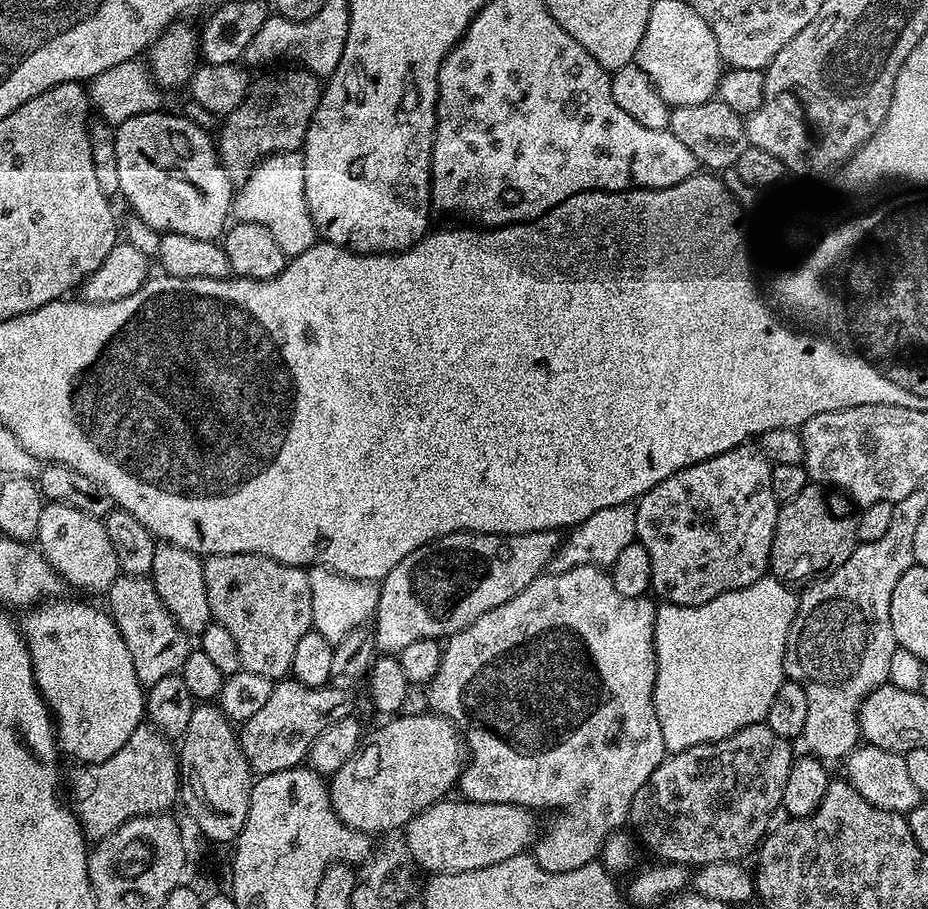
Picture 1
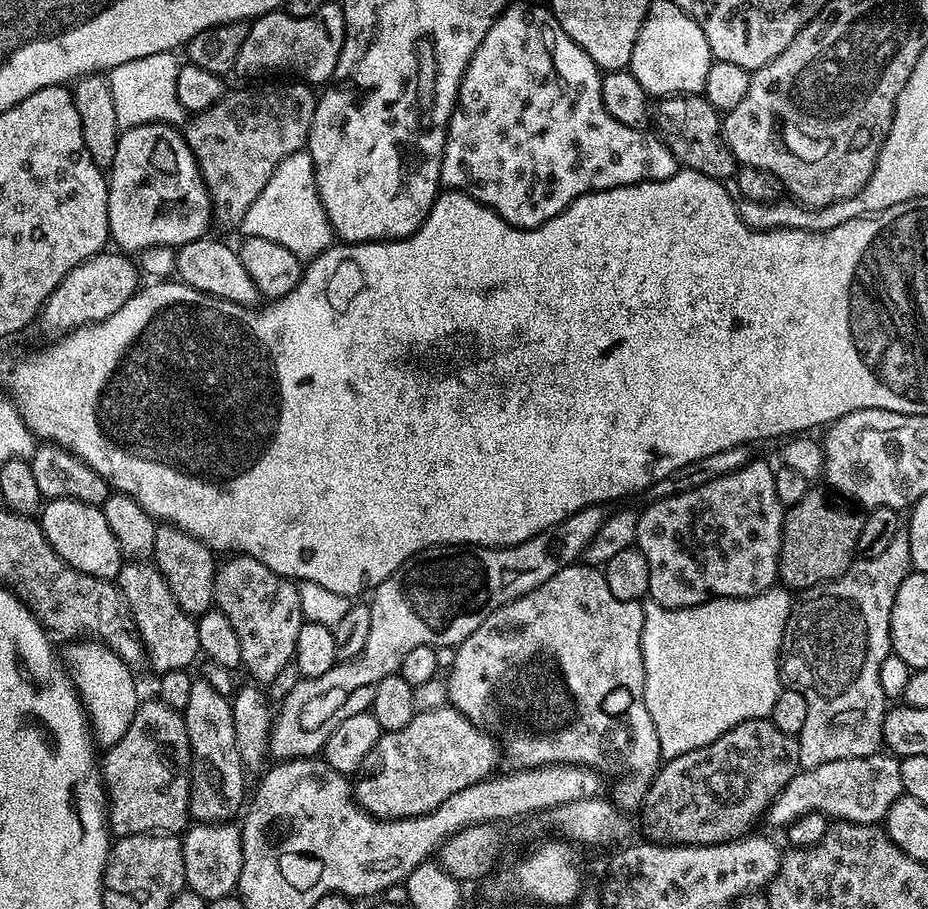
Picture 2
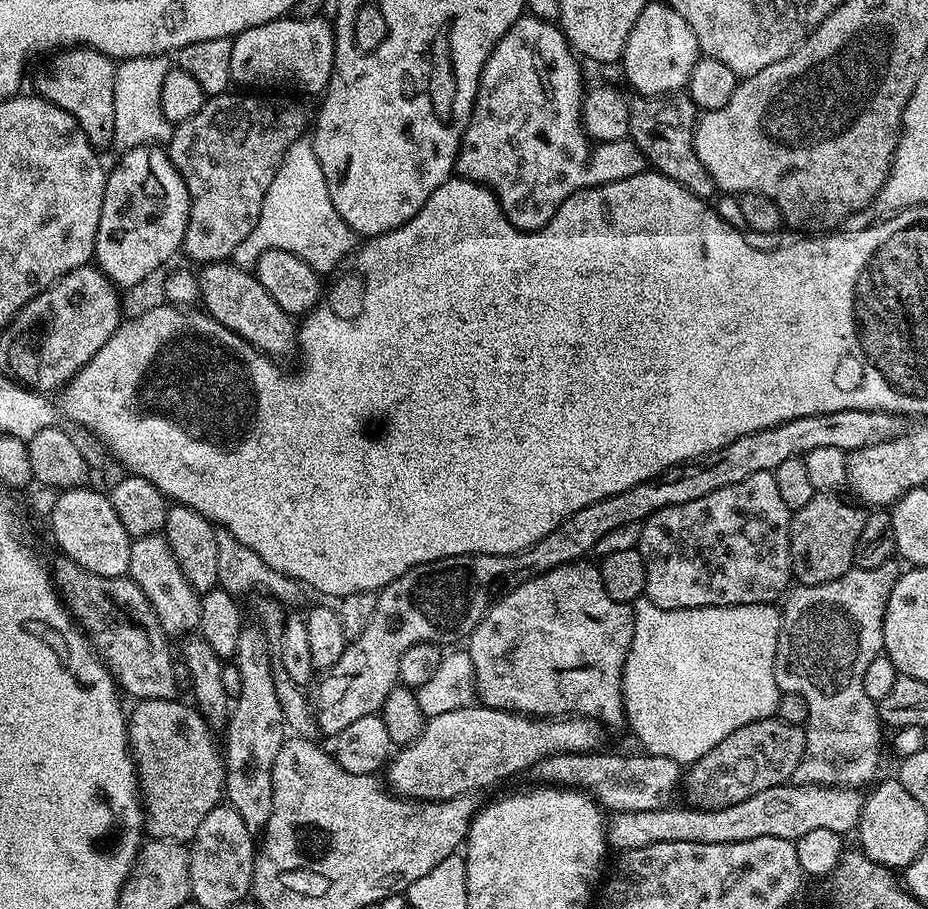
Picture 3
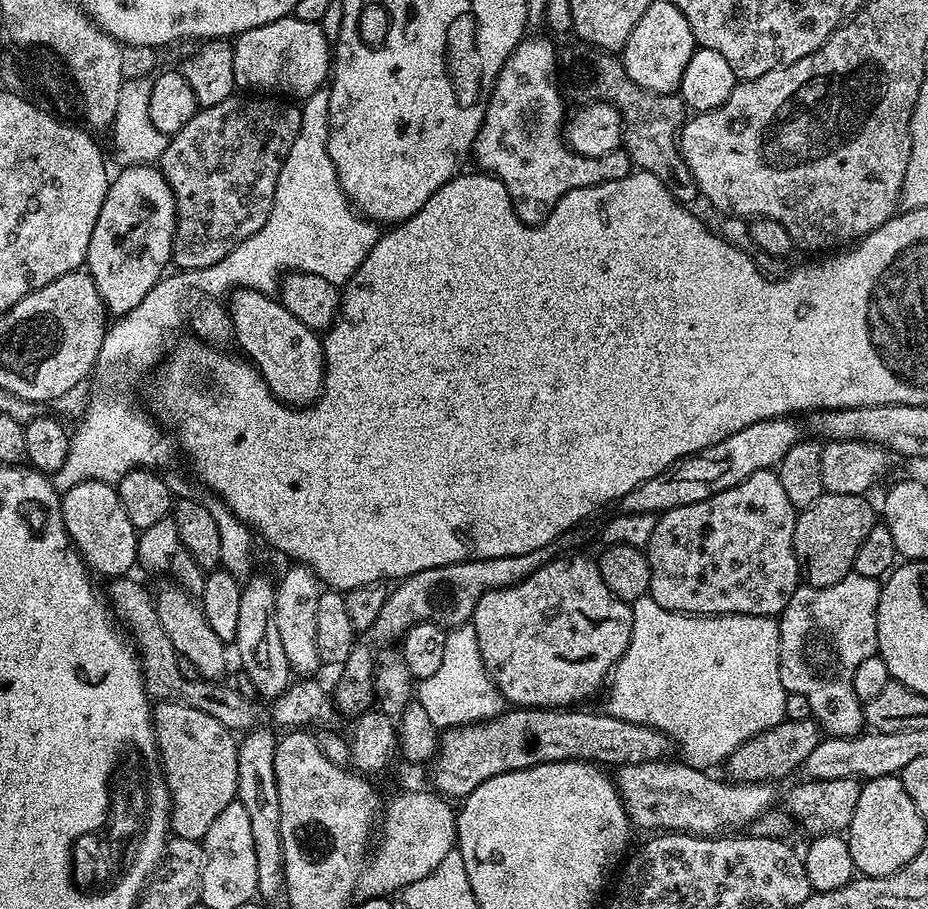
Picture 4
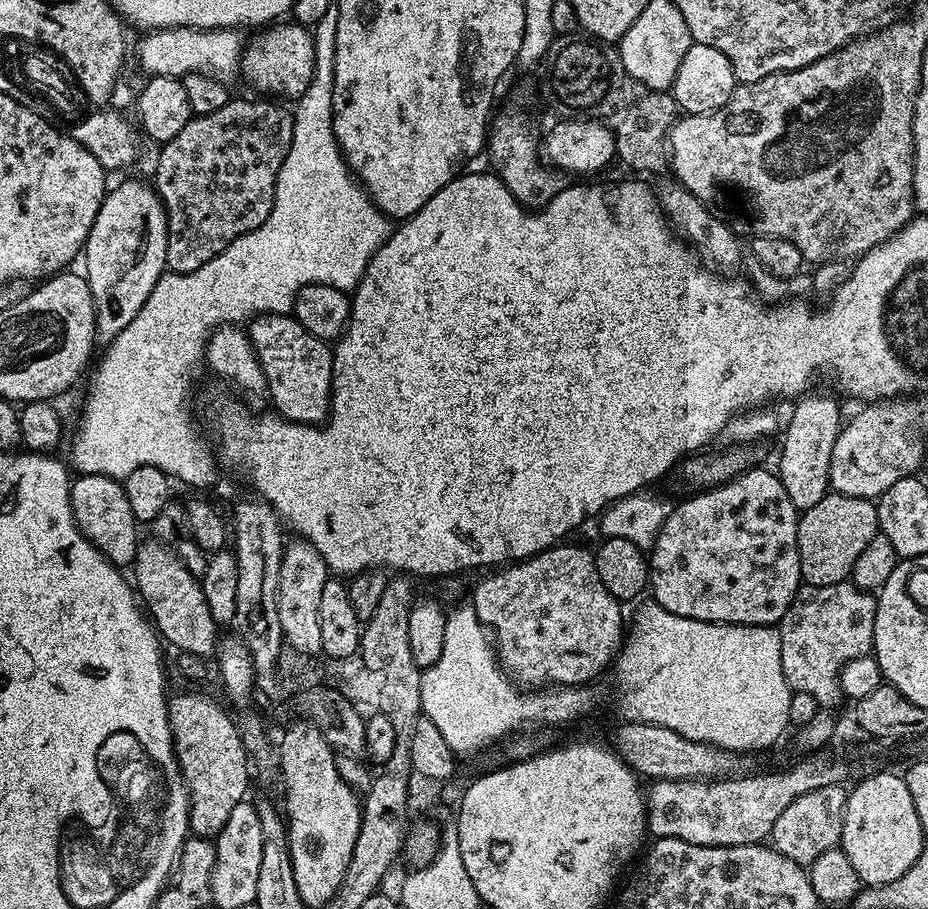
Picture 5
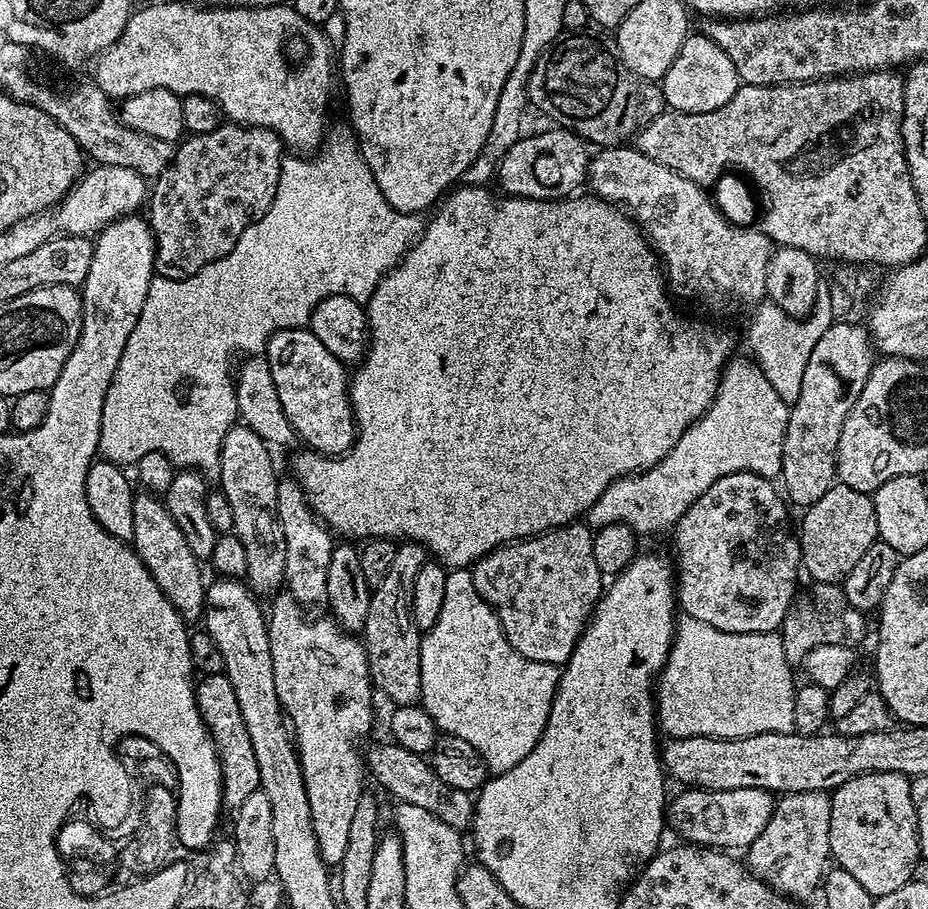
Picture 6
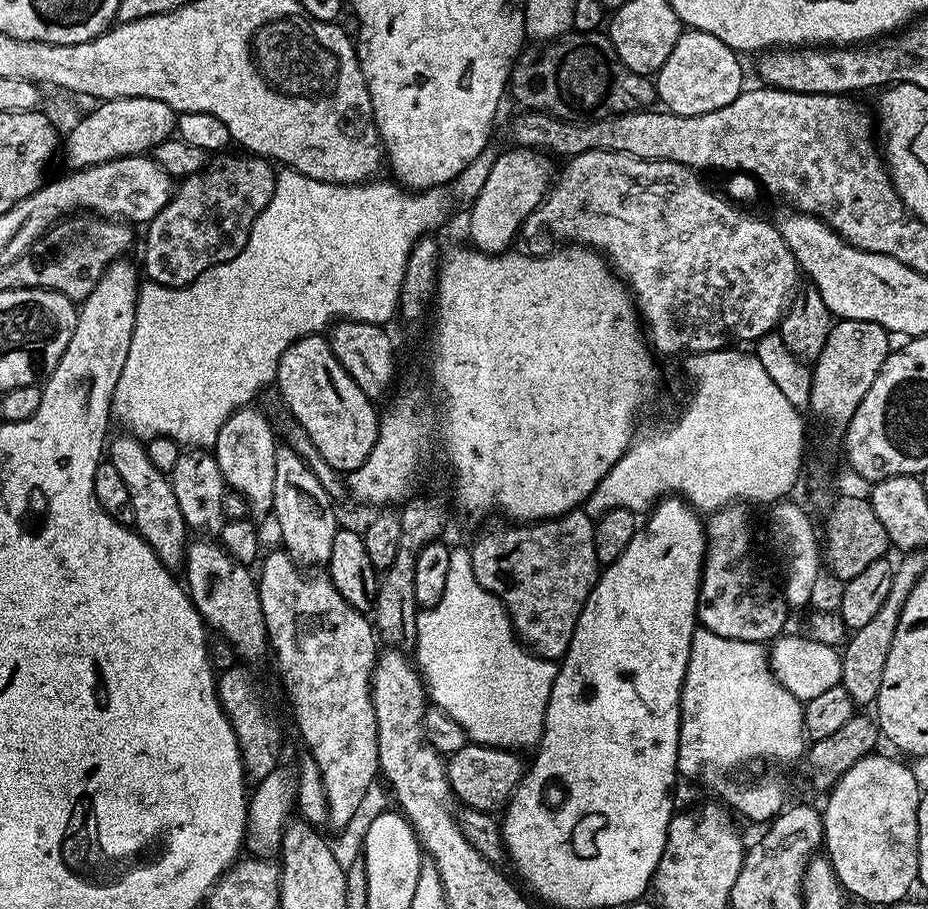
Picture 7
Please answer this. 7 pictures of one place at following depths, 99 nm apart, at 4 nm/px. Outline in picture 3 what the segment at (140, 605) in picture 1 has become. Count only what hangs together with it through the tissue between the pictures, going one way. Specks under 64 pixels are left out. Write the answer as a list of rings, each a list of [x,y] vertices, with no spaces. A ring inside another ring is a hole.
[[[155,532],[132,540],[128,576],[140,587],[142,594],[146,594],[165,636],[187,637],[199,629],[201,593],[194,591],[190,582],[186,582],[186,574],[182,574],[182,566],[178,566],[174,550],[170,550],[170,542],[166,542],[164,535]]]

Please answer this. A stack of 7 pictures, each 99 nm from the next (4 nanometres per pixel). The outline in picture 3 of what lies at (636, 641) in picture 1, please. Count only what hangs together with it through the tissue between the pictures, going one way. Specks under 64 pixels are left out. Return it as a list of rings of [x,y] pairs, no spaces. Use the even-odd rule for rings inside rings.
[[[577,562],[574,564],[563,564],[558,566],[554,570],[549,572],[543,572],[540,576],[532,576],[525,582],[525,584],[519,584],[513,592],[505,592],[489,607],[488,613],[486,613],[480,620],[480,624],[474,629],[472,635],[468,637],[466,641],[466,650],[470,654],[472,659],[472,665],[474,666],[474,674],[476,675],[476,695],[479,703],[486,708],[497,708],[503,712],[516,712],[519,716],[531,716],[533,718],[571,718],[574,716],[582,716],[586,720],[594,720],[601,725],[607,726],[607,724],[620,724],[625,723],[626,717],[624,715],[624,663],[628,657],[628,651],[632,645],[632,635],[634,634],[634,622],[637,617],[632,613],[633,610],[629,605],[618,602],[614,598],[610,598],[610,594],[606,594],[606,586],[602,586],[602,578],[600,577],[600,569],[595,563],[588,564],[589,562]]]

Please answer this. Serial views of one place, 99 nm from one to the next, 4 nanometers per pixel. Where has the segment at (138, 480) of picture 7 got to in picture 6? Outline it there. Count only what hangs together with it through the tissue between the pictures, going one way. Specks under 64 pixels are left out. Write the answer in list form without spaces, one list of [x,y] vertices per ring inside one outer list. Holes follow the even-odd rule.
[[[143,490],[133,495],[134,502],[134,534],[131,545],[136,549],[138,558],[150,570],[154,582],[162,590],[162,594],[180,612],[185,621],[199,621],[204,611],[204,593],[206,579],[200,573],[200,564],[196,561],[196,552],[192,549],[189,537],[180,528],[170,510],[164,505],[159,495]]]

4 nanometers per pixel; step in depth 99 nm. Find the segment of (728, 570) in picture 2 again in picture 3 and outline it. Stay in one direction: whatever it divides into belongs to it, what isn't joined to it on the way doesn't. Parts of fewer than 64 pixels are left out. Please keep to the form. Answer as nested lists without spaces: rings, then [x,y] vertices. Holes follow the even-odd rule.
[[[770,472],[750,474],[750,478],[742,478],[742,482],[734,486],[722,486],[722,490],[694,498],[694,502],[682,502],[682,506],[666,506],[658,510],[640,525],[638,547],[646,562],[646,600],[656,610],[665,612],[676,612],[680,608],[729,608],[739,604],[779,601],[794,580],[788,549],[791,525],[792,513],[786,502],[782,502],[778,482]]]

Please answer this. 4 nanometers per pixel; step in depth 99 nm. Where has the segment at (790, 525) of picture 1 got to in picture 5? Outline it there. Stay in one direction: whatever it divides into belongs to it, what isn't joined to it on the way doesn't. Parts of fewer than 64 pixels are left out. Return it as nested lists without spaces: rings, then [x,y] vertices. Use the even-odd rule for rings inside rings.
[[[829,491],[822,502],[803,509],[798,516],[798,558],[800,578],[809,588],[845,583],[858,562],[858,554],[878,534],[880,523],[872,500]]]

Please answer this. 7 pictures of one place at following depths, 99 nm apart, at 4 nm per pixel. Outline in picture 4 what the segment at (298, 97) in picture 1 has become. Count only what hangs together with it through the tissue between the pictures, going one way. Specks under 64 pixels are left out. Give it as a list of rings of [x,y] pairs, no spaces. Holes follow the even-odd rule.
[[[234,94],[226,98],[226,102],[218,102],[218,106],[200,108],[182,130],[170,137],[158,167],[176,199],[176,232],[172,236],[171,263],[180,267],[177,269],[199,270],[214,266],[222,262],[234,246],[266,226],[282,162],[286,154],[290,154],[290,146],[294,146],[299,129],[300,108],[295,103],[280,98],[261,98],[256,94]]]

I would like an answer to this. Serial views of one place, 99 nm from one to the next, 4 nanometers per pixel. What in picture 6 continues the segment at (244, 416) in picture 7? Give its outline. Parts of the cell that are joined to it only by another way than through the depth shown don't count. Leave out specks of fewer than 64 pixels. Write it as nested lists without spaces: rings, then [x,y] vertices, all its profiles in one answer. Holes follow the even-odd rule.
[[[242,423],[229,430],[220,451],[218,488],[234,510],[232,532],[246,550],[246,583],[260,598],[272,598],[281,591],[286,570],[286,538],[278,518],[278,475],[271,454],[269,445]]]

